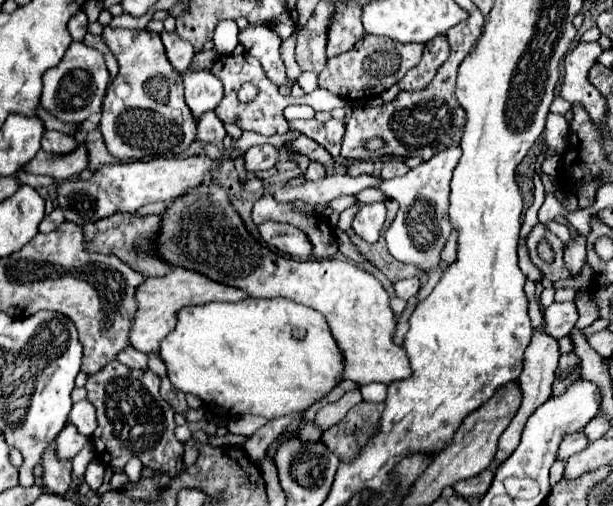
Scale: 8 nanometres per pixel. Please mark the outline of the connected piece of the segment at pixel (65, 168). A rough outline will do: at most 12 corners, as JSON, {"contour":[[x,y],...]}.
{"contour":[[86,146],[70,156],[40,150],[22,170],[68,180],[86,170]]}

